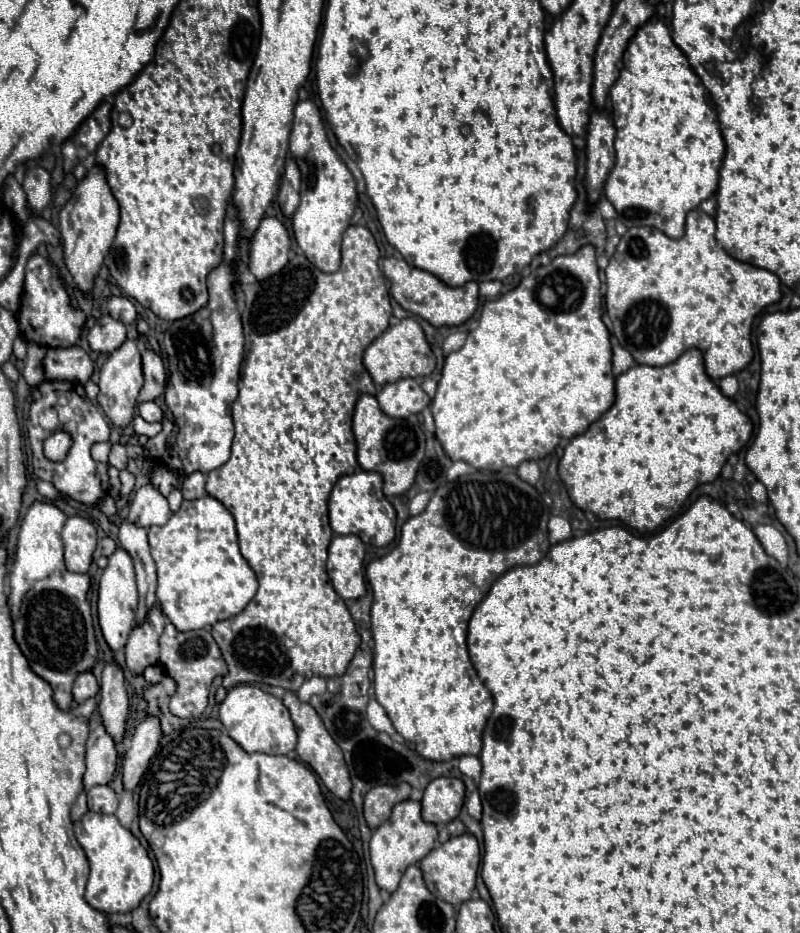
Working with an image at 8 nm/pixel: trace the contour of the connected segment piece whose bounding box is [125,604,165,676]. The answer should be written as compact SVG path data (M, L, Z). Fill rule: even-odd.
M155 604L151 608L151 616L147 616L147 624L141 624L133 628L129 642L125 646L125 658L127 658L127 668L131 670L133 676L143 674L147 666L157 664L159 660L159 636L163 634L165 628L165 616Z

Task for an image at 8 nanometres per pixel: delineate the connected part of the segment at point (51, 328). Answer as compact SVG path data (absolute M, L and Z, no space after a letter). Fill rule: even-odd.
M33 254L25 266L25 286L19 310L19 324L21 336L27 342L37 342L45 348L73 346L79 340L81 328L85 324L85 314L81 310L71 308L69 304L69 294L65 292L63 282L59 280L59 270L39 254Z

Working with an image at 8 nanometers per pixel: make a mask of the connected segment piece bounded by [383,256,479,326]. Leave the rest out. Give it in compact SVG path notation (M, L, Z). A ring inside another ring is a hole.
M397 256L383 260L383 274L389 280L389 292L397 300L397 304L403 310L421 316L433 326L459 326L467 322L477 310L477 296L479 296L477 282L467 282L465 286L451 288L451 286L445 286L439 278L431 276L429 272L409 266L403 258L397 258Z

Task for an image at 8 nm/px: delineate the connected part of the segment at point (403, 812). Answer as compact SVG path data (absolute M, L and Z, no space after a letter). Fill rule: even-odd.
M405 800L405 802L397 804L393 808L389 820L373 832L371 844L369 844L371 864L375 870L377 886L381 890L387 890L389 894L393 894L399 886L399 880L401 880L405 868L411 864L417 864L423 856L427 856L427 852L431 852L435 840L437 840L437 828L433 824L427 824L421 818L421 804L419 802Z

